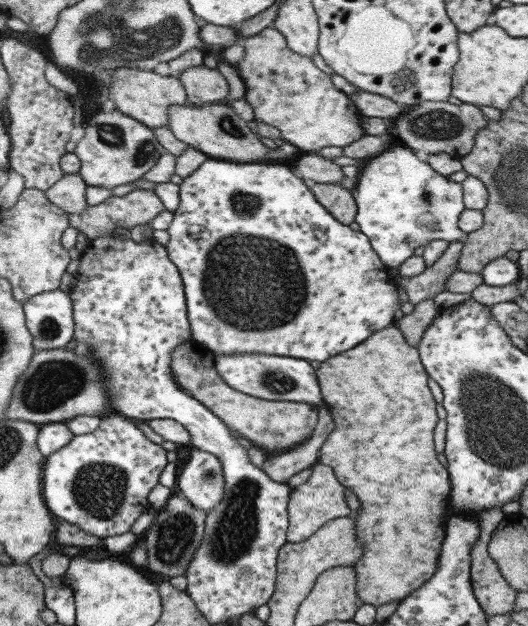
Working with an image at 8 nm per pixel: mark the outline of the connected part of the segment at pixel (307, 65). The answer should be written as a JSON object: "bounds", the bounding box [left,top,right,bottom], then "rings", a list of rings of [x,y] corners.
{"bounds":[236,27,365,153],"rings":[[[272,27],[264,28],[256,35],[244,39],[241,44],[243,46],[244,56],[242,57],[242,60],[236,64],[236,67],[238,76],[240,76],[240,79],[244,82],[245,94],[243,97],[245,97],[245,100],[251,106],[253,119],[256,123],[260,121],[266,125],[274,126],[281,133],[281,139],[285,142],[289,142],[290,145],[294,145],[294,147],[298,149],[299,153],[316,153],[318,149],[322,149],[323,147],[344,147],[365,134],[359,124],[360,113],[354,107],[354,104],[349,101],[349,96],[334,88],[332,82],[330,82],[329,75],[326,75],[326,73],[322,73],[320,69],[317,69],[309,57],[300,55],[299,53],[294,53],[286,45],[285,39],[279,31],[276,31],[276,29]]]}

